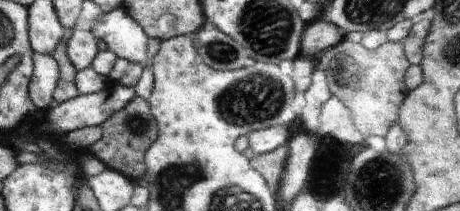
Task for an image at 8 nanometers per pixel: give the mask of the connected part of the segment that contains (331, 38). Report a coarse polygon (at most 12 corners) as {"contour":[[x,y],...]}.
{"contour":[[326,19],[307,21],[301,55],[317,59],[344,39]]}

